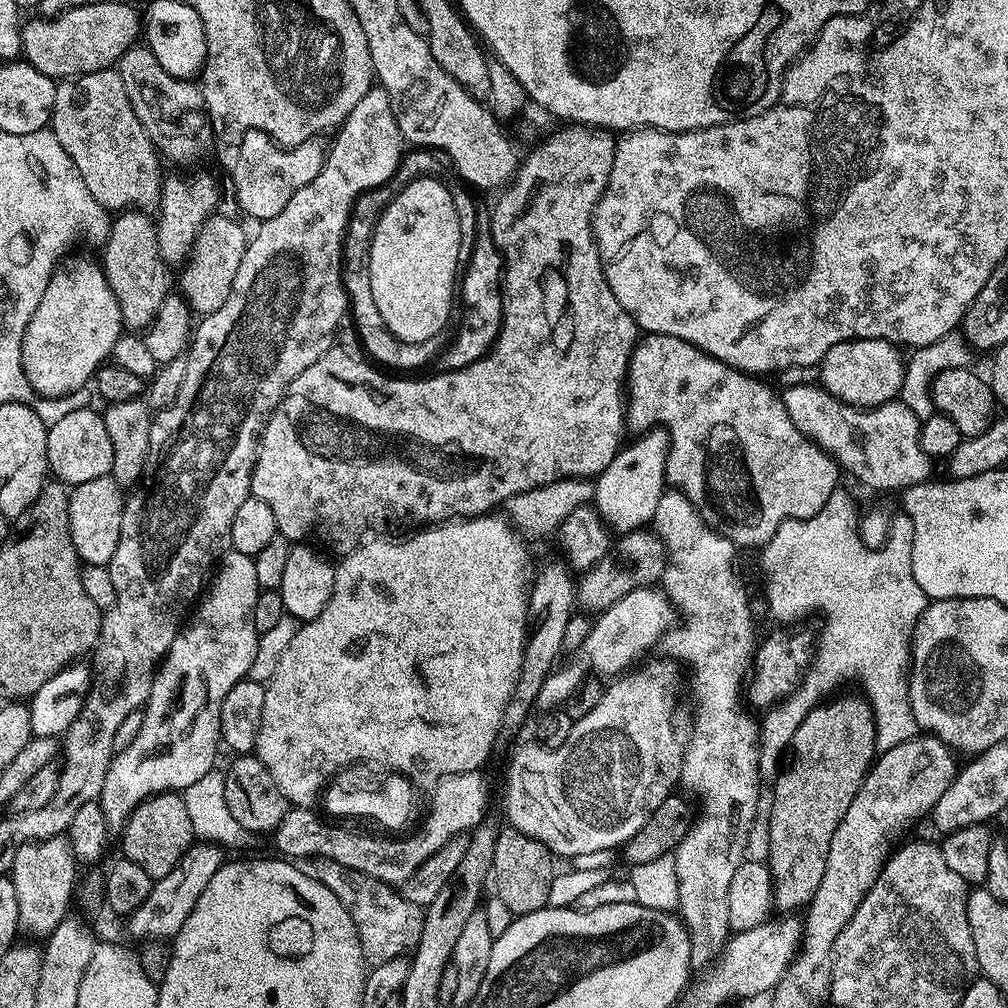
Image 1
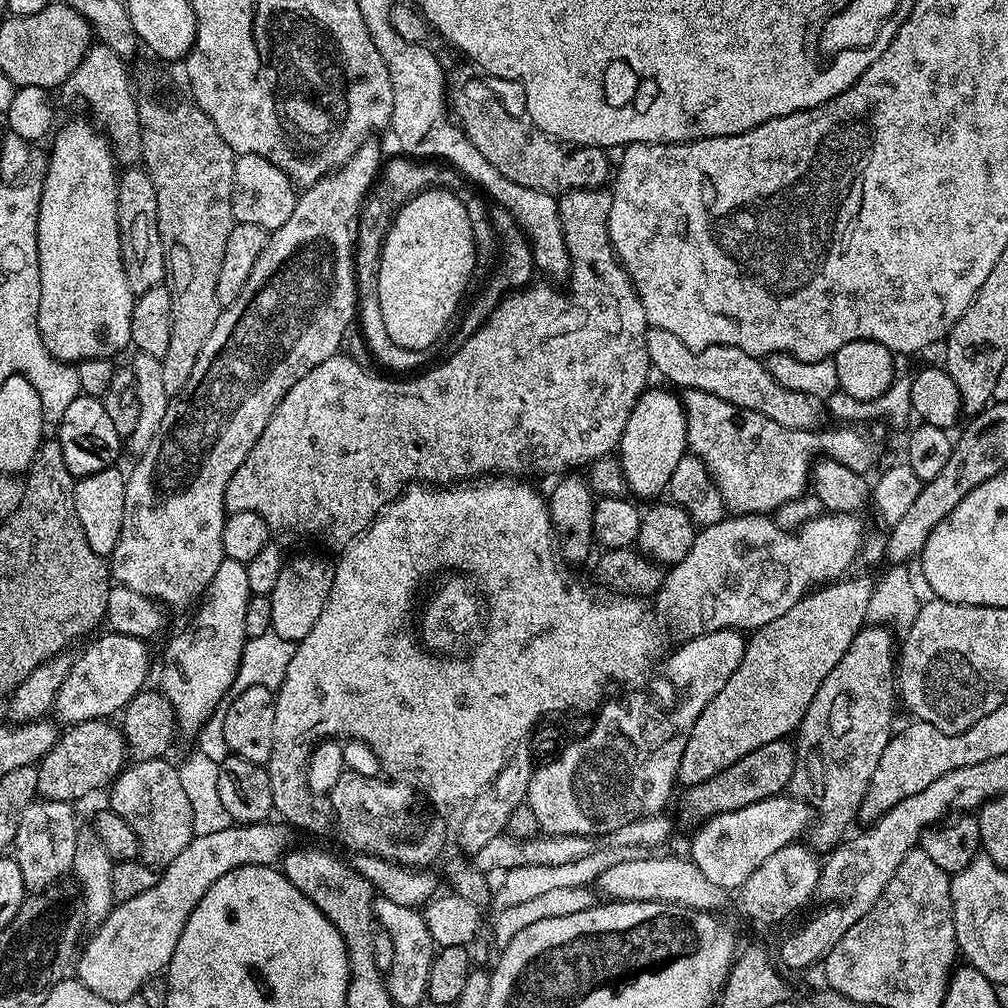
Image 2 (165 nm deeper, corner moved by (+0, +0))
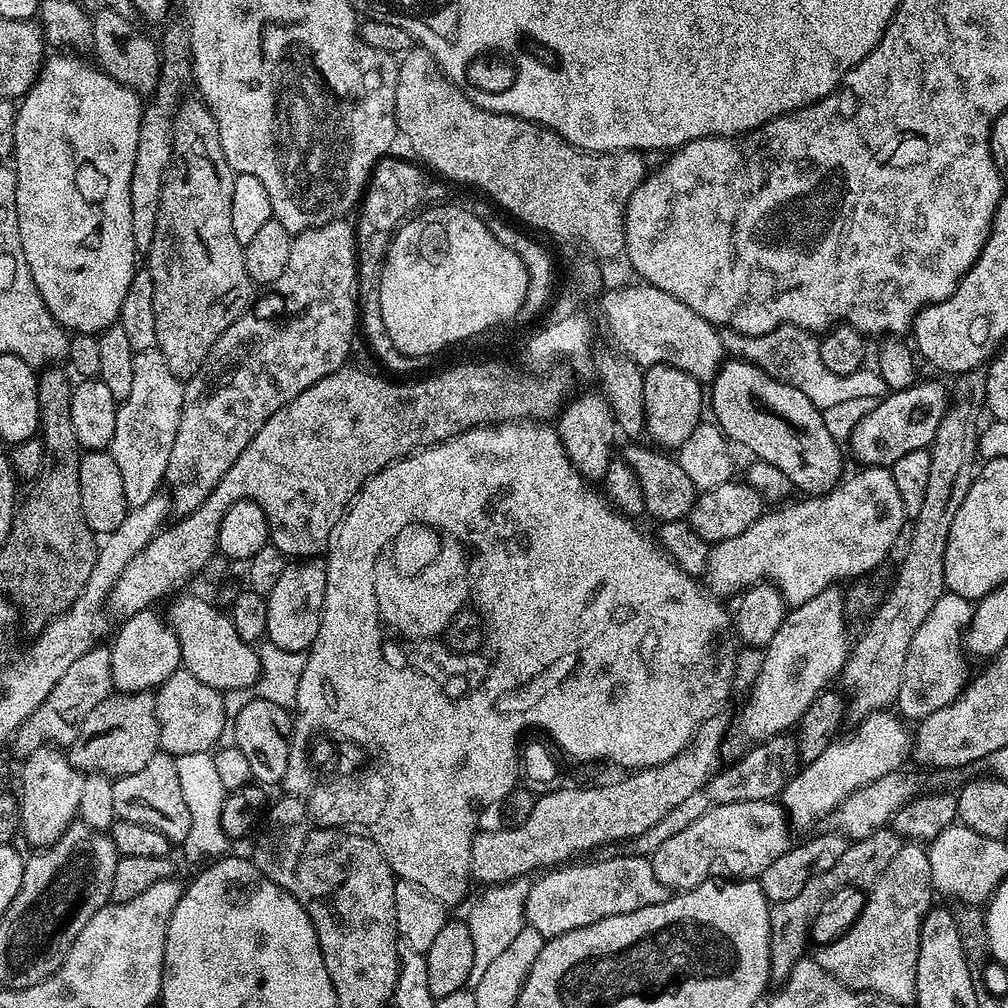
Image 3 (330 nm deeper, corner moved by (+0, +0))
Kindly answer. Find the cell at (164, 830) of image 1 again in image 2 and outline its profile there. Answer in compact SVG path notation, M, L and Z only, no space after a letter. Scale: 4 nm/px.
M168 758L129 763L112 781L107 807L122 818L138 834L139 859L153 866L166 866L186 850L196 835L194 814L190 814L190 802L182 787L179 767Z

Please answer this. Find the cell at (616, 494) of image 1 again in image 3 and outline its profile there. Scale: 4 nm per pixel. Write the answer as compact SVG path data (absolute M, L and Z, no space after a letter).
M654 364L643 369L644 374L644 427L646 436L653 445L659 446L664 450L676 450L690 434L702 422L700 411L706 408L706 392L702 389L701 381L695 380L686 370L678 370L669 364Z

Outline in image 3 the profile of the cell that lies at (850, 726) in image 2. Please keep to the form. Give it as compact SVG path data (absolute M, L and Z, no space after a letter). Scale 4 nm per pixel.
M983 371L962 372L955 377L956 392L954 388L954 399L948 405L948 413L942 418L938 426L938 434L930 445L932 457L930 458L930 482L926 486L926 498L922 510L914 517L916 524L912 528L912 537L908 540L908 549L904 552L904 561L896 572L896 581L888 592L888 597L879 601L878 607L871 613L872 622L868 630L861 636L860 641L855 641L854 647L848 655L848 661L844 664L842 680L848 683L852 691L850 695L850 712L856 718L871 715L872 712L882 712L891 709L898 698L898 690L902 686L902 674L906 666L906 654L910 650L910 642L914 642L914 634L918 634L918 626L926 622L930 610L942 598L946 591L944 586L944 547L946 538L950 534L952 516L956 513L956 507L966 498L966 490L974 482L978 471L977 437L978 425L976 426L976 415L982 412L986 401L984 391L986 390L986 375Z

